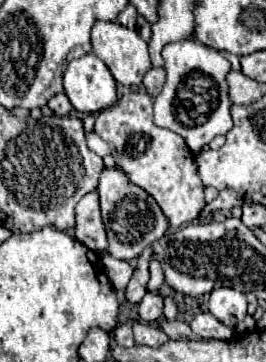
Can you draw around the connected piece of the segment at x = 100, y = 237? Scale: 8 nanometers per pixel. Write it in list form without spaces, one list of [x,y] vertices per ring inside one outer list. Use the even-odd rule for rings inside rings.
[[[89,192],[85,194],[77,208],[77,224],[75,224],[75,238],[85,244],[87,248],[91,248],[97,254],[105,254],[107,252],[107,234],[105,234],[105,226],[101,222],[101,210],[99,210],[99,196],[97,192]]]

